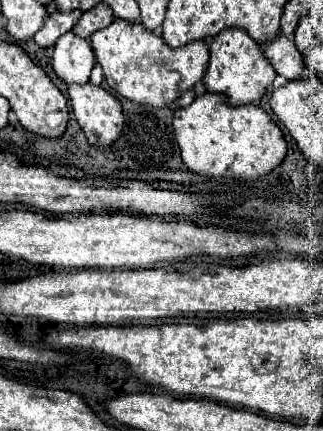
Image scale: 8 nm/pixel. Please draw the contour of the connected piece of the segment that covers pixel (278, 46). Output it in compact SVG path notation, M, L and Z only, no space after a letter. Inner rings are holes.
M279 34L277 40L273 40L267 48L265 48L265 58L271 62L273 70L283 76L285 80L299 80L303 74L303 56L301 52L297 52L295 42L287 40L285 36Z

